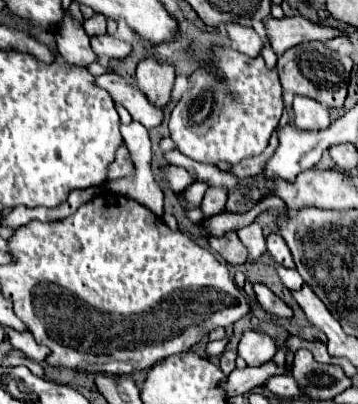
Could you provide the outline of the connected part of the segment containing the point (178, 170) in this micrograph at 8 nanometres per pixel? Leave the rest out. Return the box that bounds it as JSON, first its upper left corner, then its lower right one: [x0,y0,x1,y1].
[162,165,196,195]

